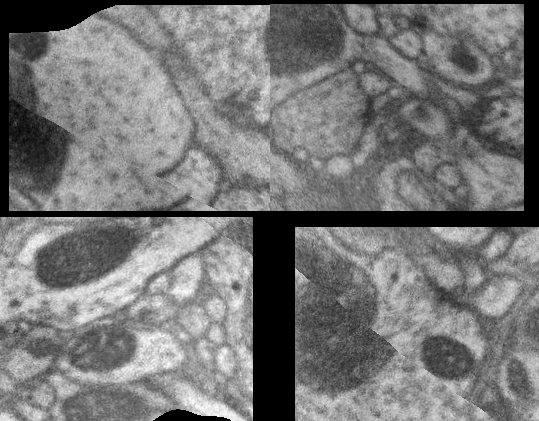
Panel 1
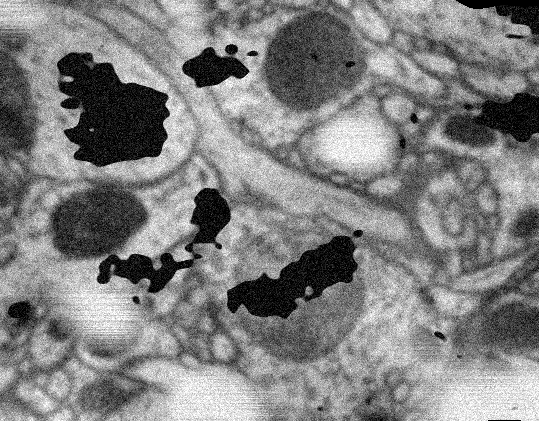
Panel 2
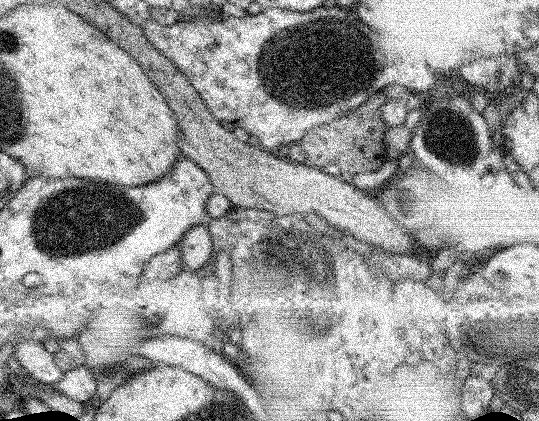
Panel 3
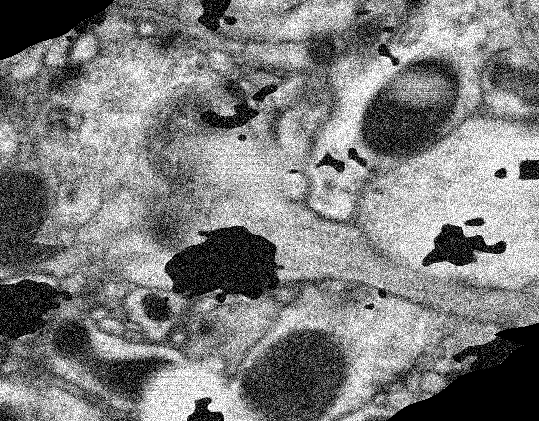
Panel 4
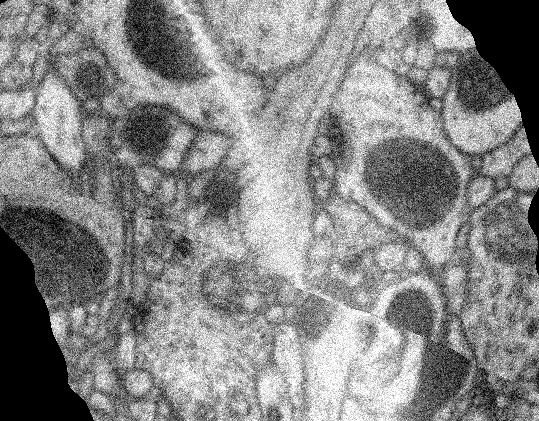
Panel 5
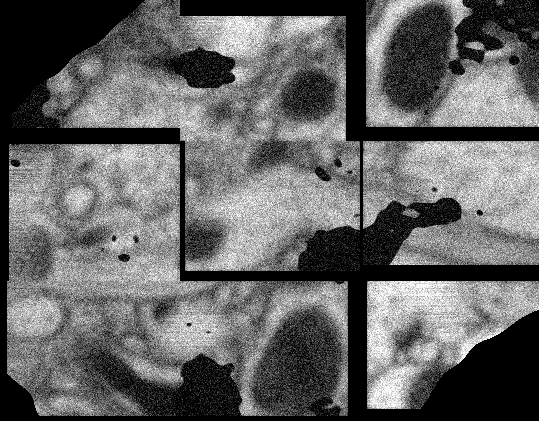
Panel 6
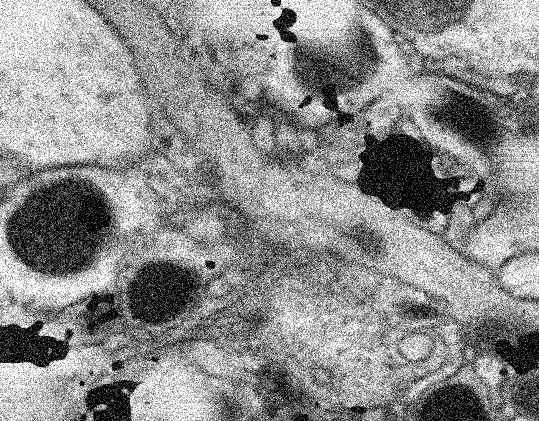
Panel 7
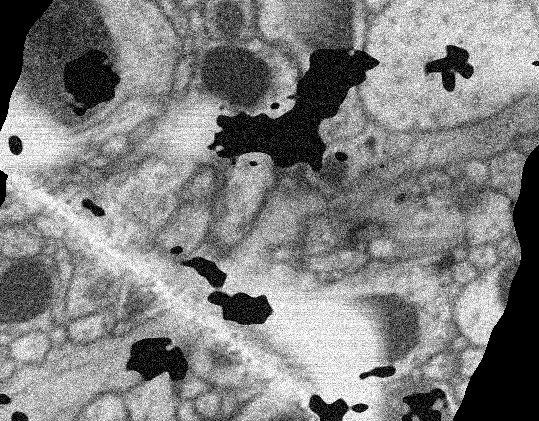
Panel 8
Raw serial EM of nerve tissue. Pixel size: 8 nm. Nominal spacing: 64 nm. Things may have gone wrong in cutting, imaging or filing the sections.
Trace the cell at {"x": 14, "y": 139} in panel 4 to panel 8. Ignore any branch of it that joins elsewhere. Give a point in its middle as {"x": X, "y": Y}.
{"x": 26, "y": 348}

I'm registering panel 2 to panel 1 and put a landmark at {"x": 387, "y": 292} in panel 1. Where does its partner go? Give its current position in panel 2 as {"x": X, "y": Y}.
{"x": 377, "y": 274}

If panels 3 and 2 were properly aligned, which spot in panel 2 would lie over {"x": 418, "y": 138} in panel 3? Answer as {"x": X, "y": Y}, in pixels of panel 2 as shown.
{"x": 432, "y": 133}

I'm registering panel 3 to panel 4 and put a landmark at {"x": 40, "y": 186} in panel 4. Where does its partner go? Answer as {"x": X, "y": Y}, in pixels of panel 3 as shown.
{"x": 464, "y": 332}

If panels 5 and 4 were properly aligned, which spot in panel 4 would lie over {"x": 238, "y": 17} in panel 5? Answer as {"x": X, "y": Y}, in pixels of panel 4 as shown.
{"x": 423, "y": 185}

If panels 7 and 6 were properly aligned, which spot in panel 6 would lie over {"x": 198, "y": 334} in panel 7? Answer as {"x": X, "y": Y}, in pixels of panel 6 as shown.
{"x": 251, "y": 86}

